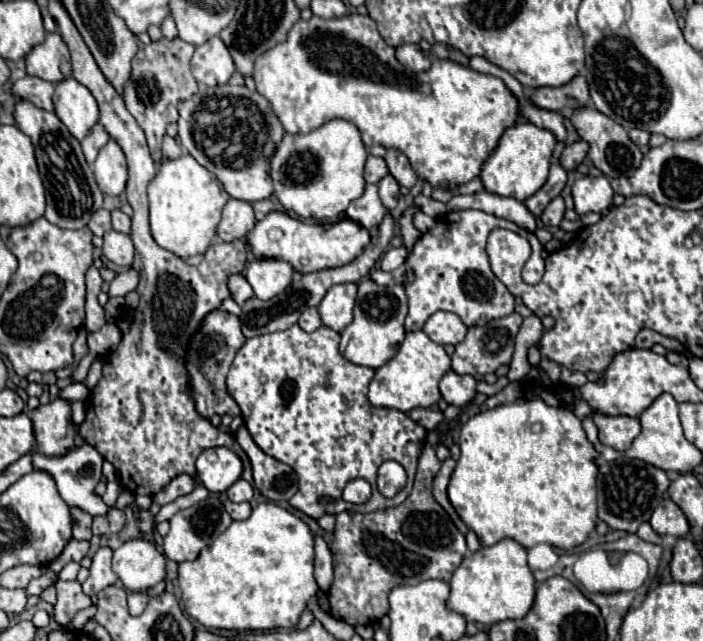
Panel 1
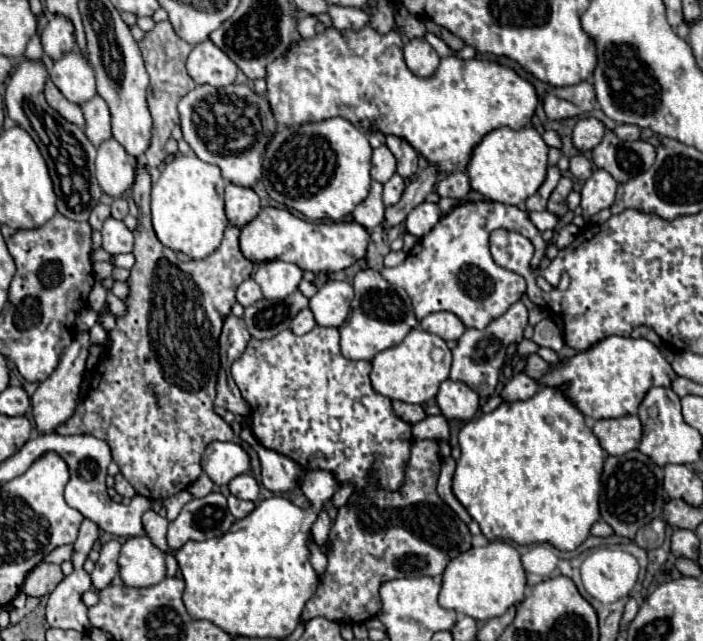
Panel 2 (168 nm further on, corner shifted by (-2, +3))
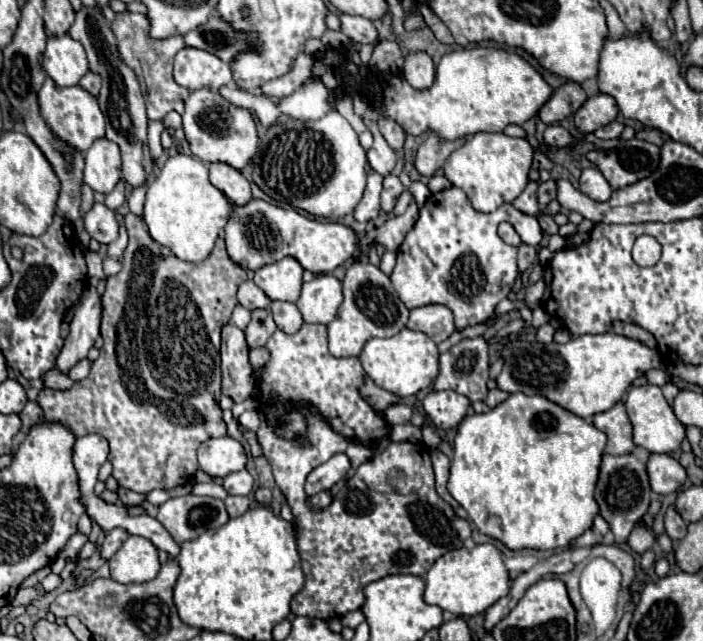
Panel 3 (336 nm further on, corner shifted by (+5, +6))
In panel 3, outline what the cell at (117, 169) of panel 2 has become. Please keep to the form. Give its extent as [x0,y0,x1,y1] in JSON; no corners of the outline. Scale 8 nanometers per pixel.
[83,138,121,194]

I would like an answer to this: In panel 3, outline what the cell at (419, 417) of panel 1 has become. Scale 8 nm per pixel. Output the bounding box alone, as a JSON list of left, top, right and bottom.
[361,376,401,410]

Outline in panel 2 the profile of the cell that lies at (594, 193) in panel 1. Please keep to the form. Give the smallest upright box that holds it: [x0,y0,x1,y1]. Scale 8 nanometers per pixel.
[580,169,618,220]

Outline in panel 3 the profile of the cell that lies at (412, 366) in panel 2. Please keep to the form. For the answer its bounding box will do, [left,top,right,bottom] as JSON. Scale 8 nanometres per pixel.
[359,328,439,396]

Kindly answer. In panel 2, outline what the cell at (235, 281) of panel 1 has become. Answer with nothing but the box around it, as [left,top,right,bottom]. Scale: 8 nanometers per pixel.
[236,279,262,307]

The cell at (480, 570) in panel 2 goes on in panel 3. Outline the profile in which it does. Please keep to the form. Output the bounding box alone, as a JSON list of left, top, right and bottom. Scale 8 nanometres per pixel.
[423,543,511,616]

